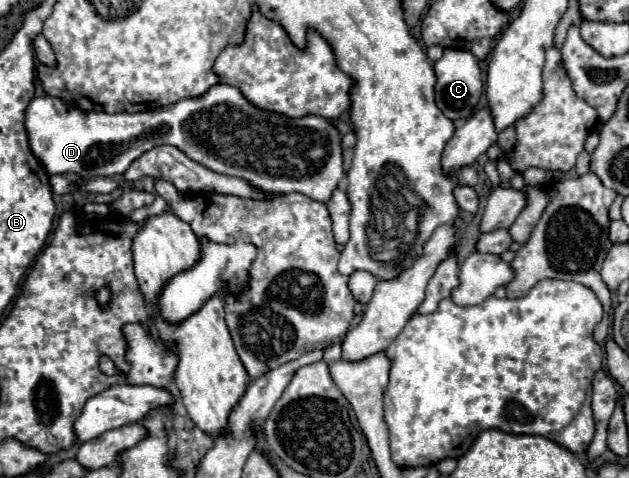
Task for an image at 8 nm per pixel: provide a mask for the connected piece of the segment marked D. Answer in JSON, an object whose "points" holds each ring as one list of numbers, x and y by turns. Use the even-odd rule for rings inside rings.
{"points":[[214,85,202,97,182,99,178,103,158,107,142,113,106,113,106,111,82,111,76,105,64,103,58,97,34,97,26,109,26,131,34,157,44,165,48,175,78,175,88,181,94,177,122,175,134,159,148,149,168,143,178,147,188,159,224,175,244,177,266,193,304,193,314,201,328,201,338,181,344,177,342,167,342,135,324,117,308,115,302,119,280,117,248,105,244,95,230,85]]}

